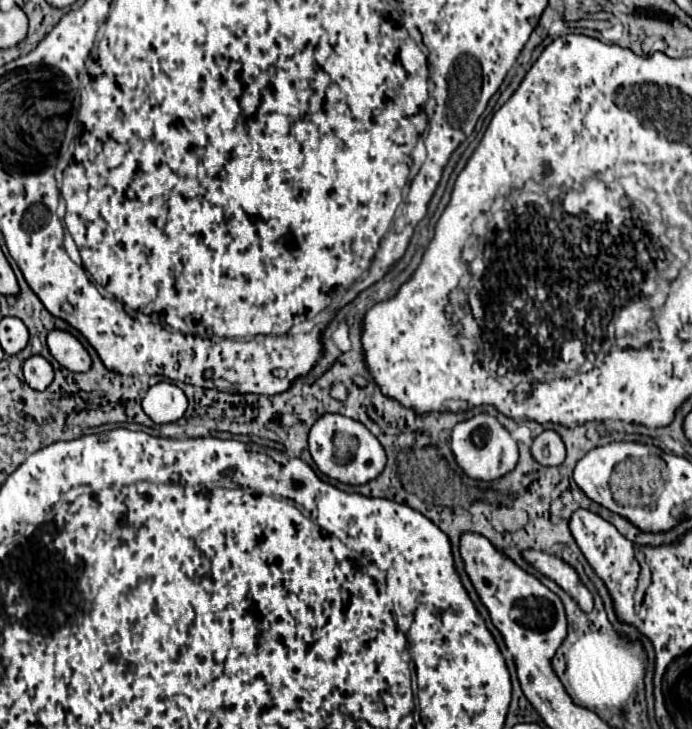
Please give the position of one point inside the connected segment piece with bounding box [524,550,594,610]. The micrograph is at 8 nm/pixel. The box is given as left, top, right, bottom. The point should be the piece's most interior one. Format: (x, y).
(555, 568)

